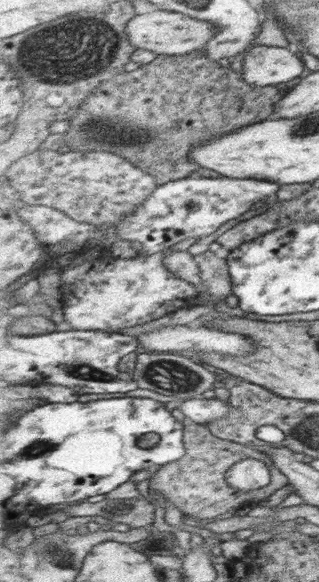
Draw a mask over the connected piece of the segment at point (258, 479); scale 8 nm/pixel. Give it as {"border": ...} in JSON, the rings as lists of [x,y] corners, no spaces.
{"border":[[[245,459],[235,463],[226,478],[231,487],[247,493],[270,485],[270,468],[258,459]]]}

